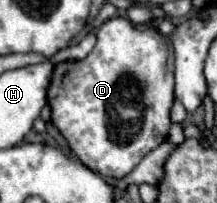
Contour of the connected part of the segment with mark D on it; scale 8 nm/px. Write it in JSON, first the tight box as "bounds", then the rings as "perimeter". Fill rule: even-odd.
{"bounds":[49,17,173,179],"perimeter":[[[111,17],[97,29],[97,45],[85,59],[55,65],[49,87],[51,119],[81,163],[95,173],[103,173],[103,177],[121,179],[135,169],[149,151],[167,141],[171,127],[169,111],[173,105],[171,57],[173,47],[169,39],[157,29],[149,27],[139,31],[127,19]]]}

